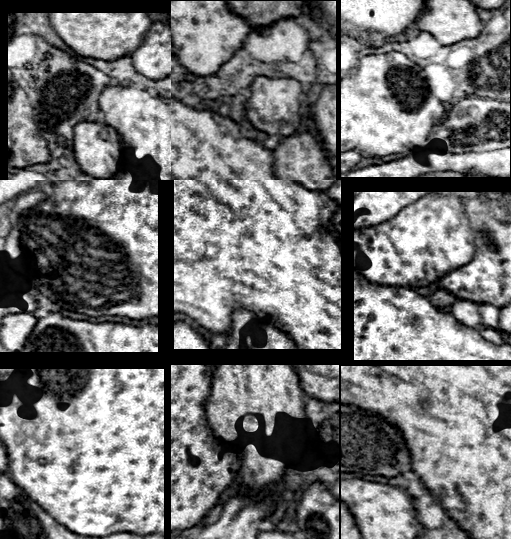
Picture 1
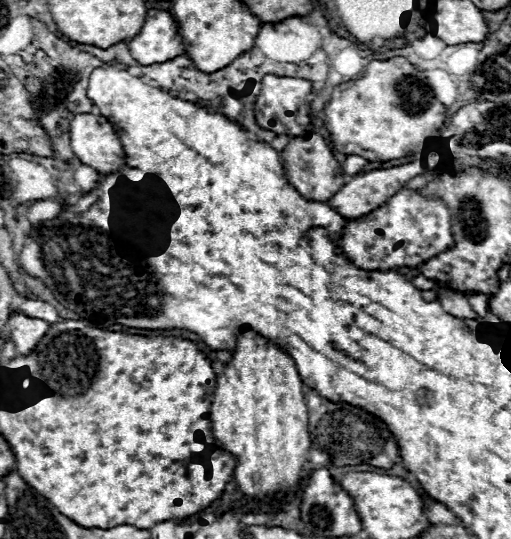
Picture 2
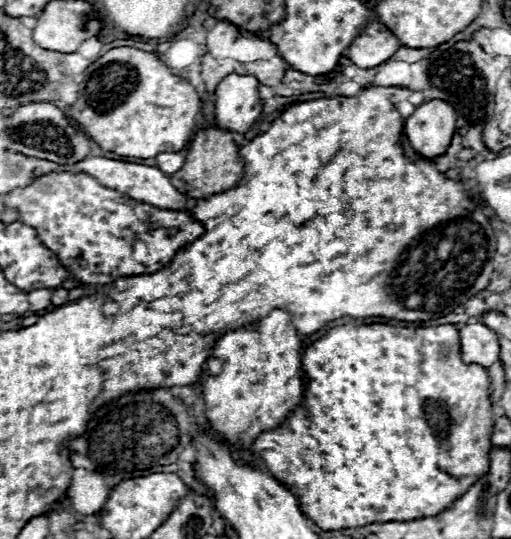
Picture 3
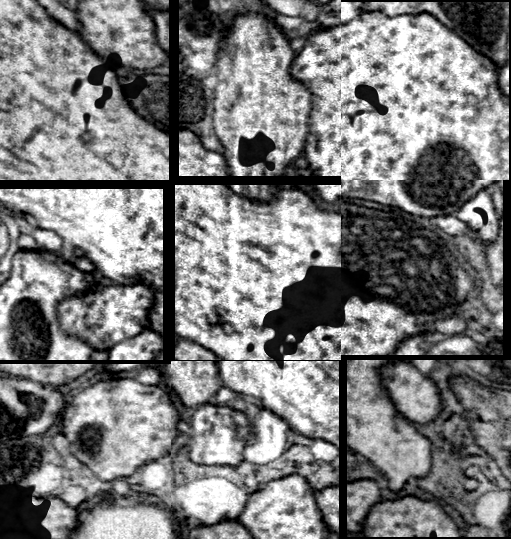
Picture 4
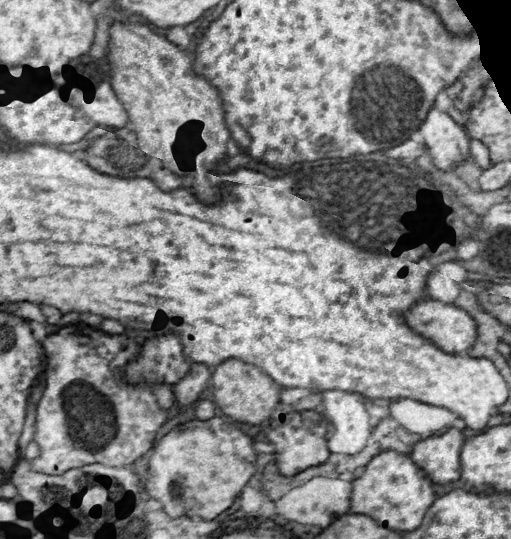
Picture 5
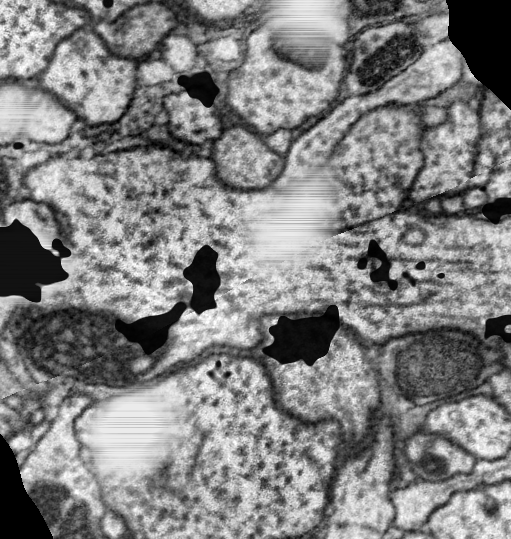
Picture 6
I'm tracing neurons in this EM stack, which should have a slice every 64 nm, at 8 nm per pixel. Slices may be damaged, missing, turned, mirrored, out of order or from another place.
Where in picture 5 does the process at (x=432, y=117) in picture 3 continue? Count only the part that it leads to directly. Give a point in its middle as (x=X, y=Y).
(x=453, y=330)

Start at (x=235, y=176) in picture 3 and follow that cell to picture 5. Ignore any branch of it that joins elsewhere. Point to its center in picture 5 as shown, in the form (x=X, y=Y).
(x=244, y=392)

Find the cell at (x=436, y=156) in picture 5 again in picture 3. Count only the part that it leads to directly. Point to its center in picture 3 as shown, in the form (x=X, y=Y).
(x=479, y=345)

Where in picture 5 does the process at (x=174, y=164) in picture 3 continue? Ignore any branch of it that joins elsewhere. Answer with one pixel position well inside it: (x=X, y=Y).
(x=206, y=410)

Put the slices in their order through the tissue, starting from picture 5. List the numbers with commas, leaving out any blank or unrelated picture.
5, 4, 2, 1, 6, 3

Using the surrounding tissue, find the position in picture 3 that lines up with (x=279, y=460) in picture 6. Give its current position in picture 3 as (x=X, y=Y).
(x=327, y=452)

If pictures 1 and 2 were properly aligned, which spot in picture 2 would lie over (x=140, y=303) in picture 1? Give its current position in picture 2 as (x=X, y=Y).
(x=152, y=311)

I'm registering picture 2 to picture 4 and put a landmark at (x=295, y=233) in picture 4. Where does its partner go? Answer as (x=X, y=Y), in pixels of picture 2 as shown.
(x=220, y=311)

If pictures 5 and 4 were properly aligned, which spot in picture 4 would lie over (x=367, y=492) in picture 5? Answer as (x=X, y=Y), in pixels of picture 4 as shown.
(x=257, y=511)

